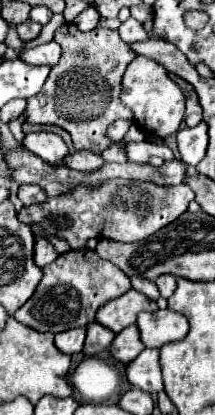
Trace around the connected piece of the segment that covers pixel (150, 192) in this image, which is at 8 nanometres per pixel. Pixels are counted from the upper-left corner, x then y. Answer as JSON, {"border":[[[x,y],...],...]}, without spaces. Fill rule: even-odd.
{"border":[[[114,179],[98,189],[78,185],[68,195],[48,197],[42,205],[23,207],[18,213],[18,219],[26,225],[40,225],[48,235],[68,241],[70,249],[82,249],[90,237],[96,239],[114,239],[114,241],[142,241],[156,233],[158,229],[166,227],[168,223],[176,221],[186,209],[188,203],[194,199],[194,191],[188,183],[180,183],[176,189],[160,187],[154,183],[144,181],[126,181]],[[50,217],[68,217],[68,227],[60,229],[60,225],[52,223]]]}

